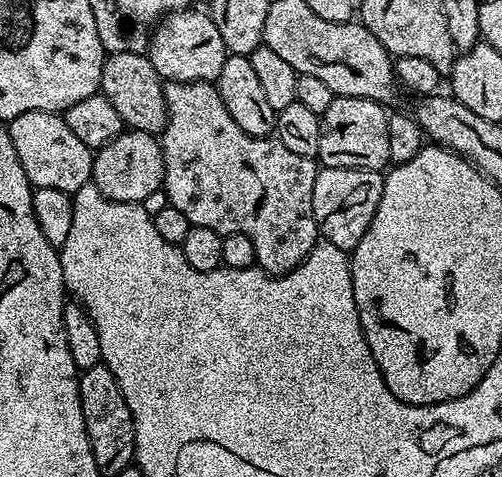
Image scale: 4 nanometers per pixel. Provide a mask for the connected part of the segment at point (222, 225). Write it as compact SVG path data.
M165 82L165 103L167 104L169 119L159 135L159 141L163 152L163 164L165 165L165 185L163 189L169 197L169 204L179 208L179 212L183 212L183 216L187 216L190 226L211 228L222 236L227 234L251 236L251 244L255 244L257 266L264 270L266 274L276 276L295 269L312 252L313 247L319 241L315 216L311 208L311 192L315 192L315 176L319 169L318 163L307 156L295 156L295 152L283 148L283 144L275 136L253 138L247 132L243 132L243 128L239 128L239 124L235 124L235 120L231 120L231 112L227 112L217 87L212 82Z

